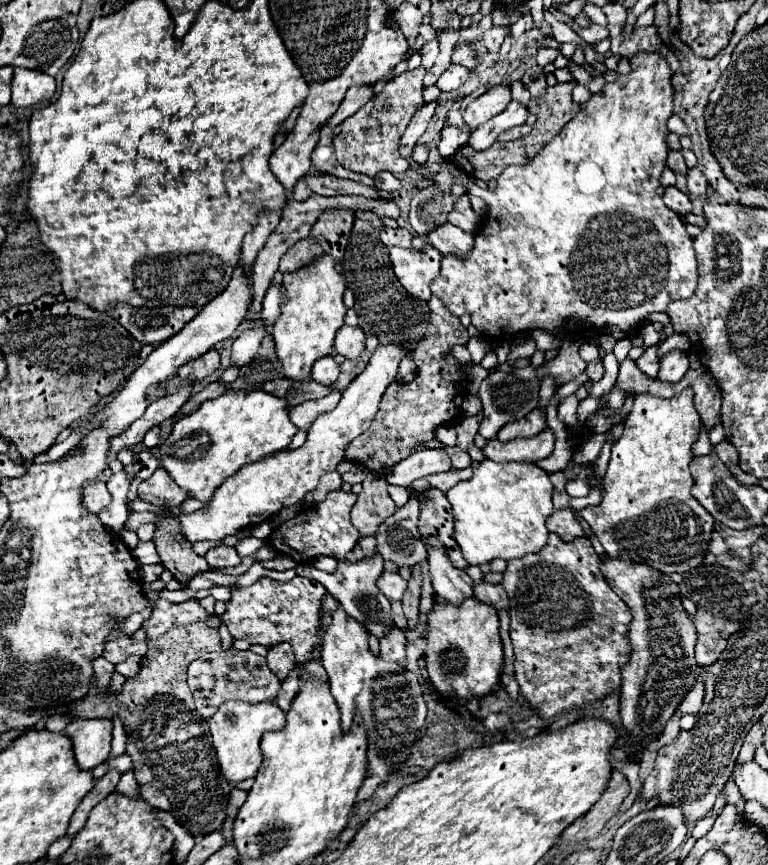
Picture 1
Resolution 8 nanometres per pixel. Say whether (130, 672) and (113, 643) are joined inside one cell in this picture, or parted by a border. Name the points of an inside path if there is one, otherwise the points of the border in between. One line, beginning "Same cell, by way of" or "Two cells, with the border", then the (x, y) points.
Two cells, with the border (116, 665), (127, 661), (127, 659), (129, 657), (132, 657), (133, 655), (136, 655), (137, 657), (142, 657)

